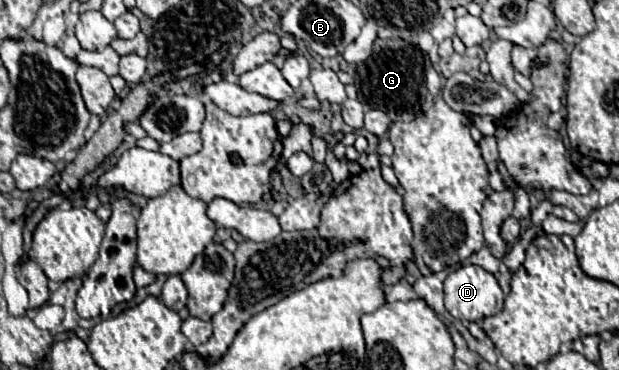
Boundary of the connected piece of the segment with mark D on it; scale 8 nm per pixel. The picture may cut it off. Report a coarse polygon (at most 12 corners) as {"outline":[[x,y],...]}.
{"outline":[[465,264],[445,278],[445,308],[481,322],[501,310],[495,276]]}

